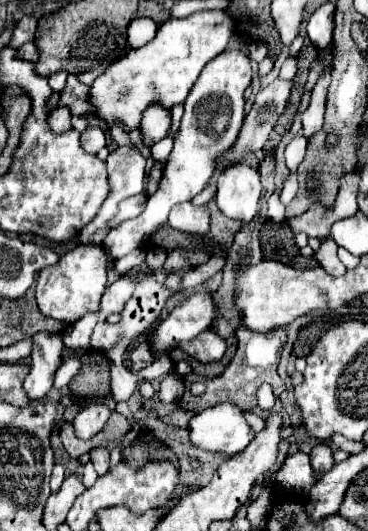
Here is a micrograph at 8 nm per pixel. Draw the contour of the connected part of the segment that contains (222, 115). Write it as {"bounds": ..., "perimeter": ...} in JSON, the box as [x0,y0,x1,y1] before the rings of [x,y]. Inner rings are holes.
{"bounds":[104,50,250,258],"perimeter":[[[224,50],[204,66],[184,102],[184,116],[178,132],[174,134],[174,150],[166,160],[164,176],[158,184],[158,190],[150,194],[148,206],[138,218],[124,220],[116,228],[112,228],[110,234],[104,238],[104,250],[110,258],[122,258],[138,246],[142,246],[154,232],[158,232],[166,224],[172,206],[188,202],[204,190],[204,186],[214,174],[214,158],[220,152],[228,150],[240,132],[244,118],[244,90],[250,86],[250,82],[250,58],[242,50]],[[214,100],[222,106],[218,106],[216,112],[210,112],[210,108],[216,106],[212,104]]]}

